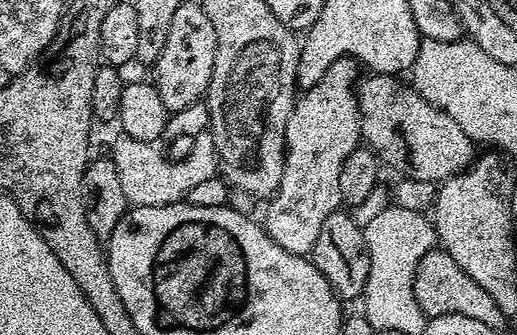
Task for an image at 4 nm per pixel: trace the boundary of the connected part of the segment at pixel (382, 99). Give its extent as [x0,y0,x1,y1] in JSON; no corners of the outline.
[356,73,475,184]

